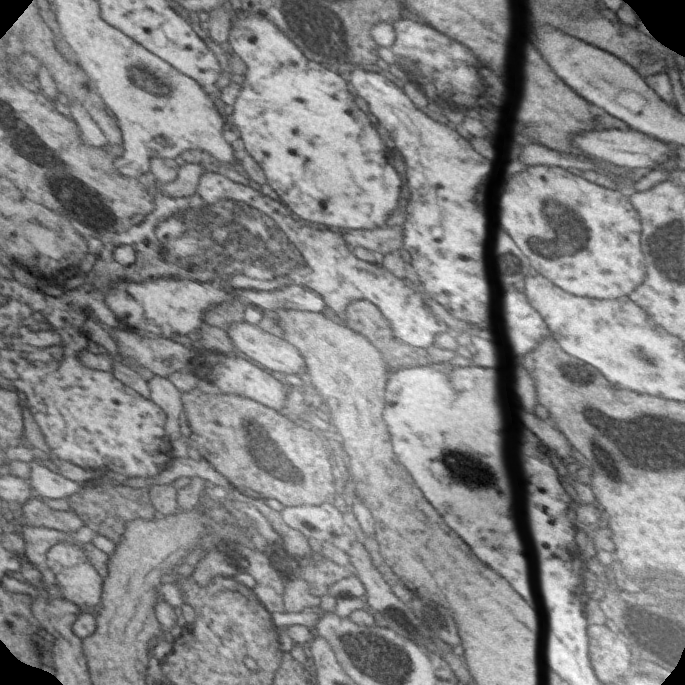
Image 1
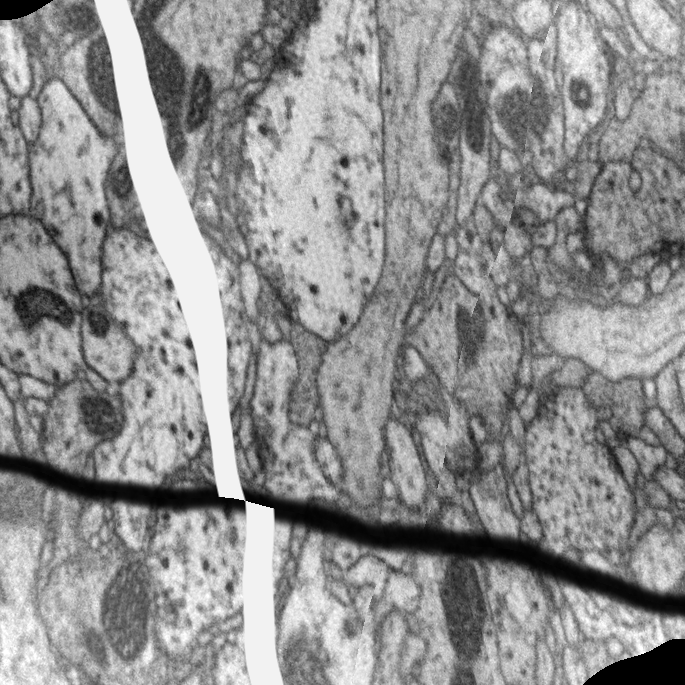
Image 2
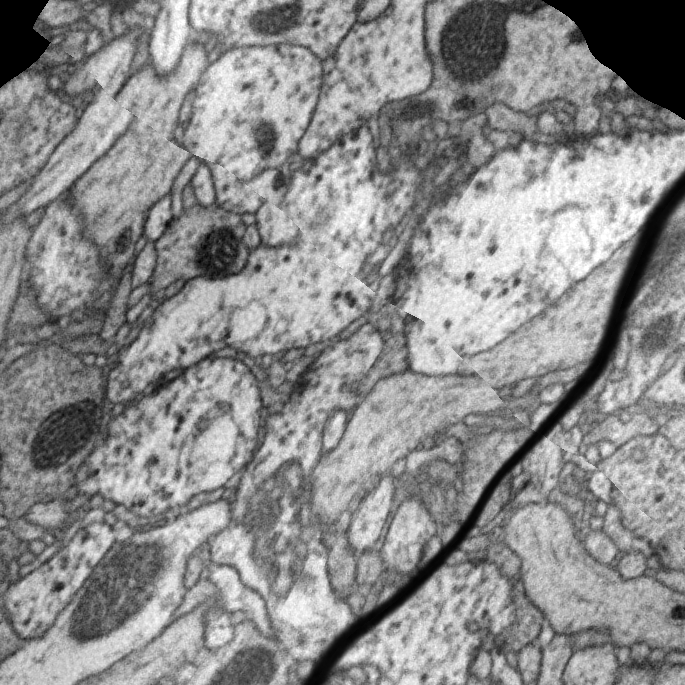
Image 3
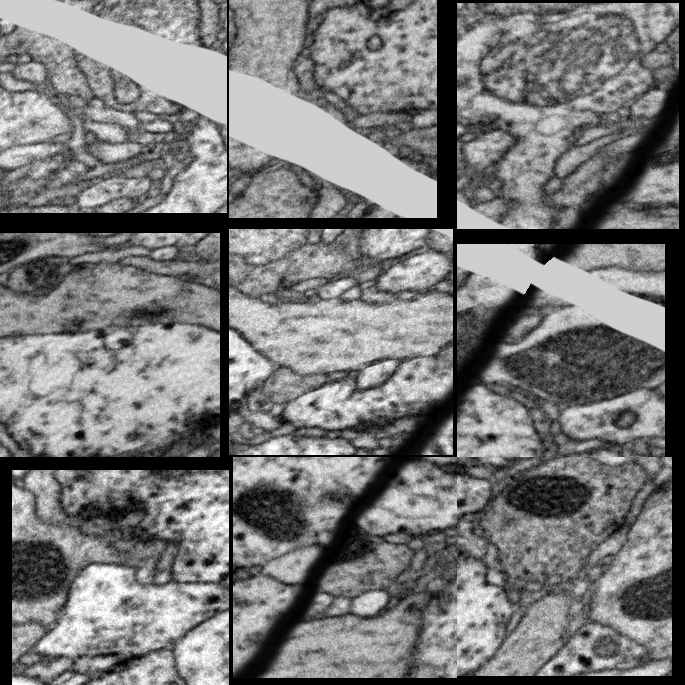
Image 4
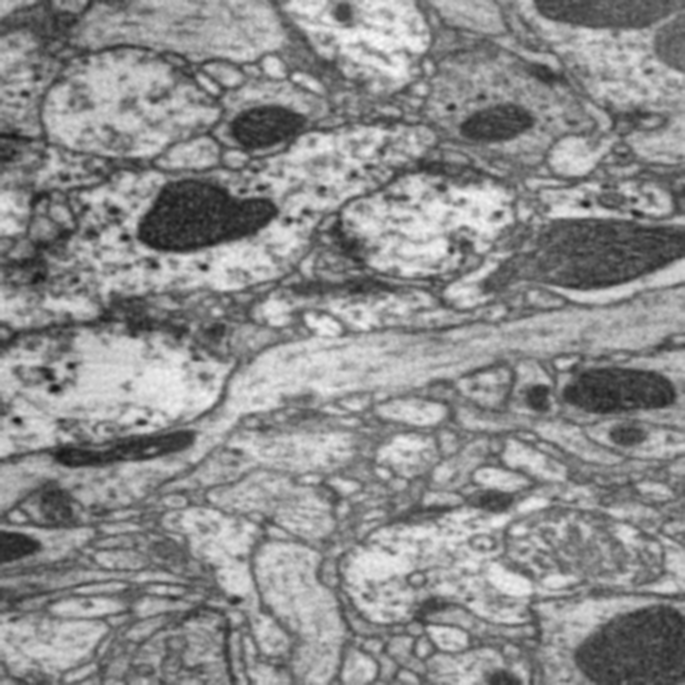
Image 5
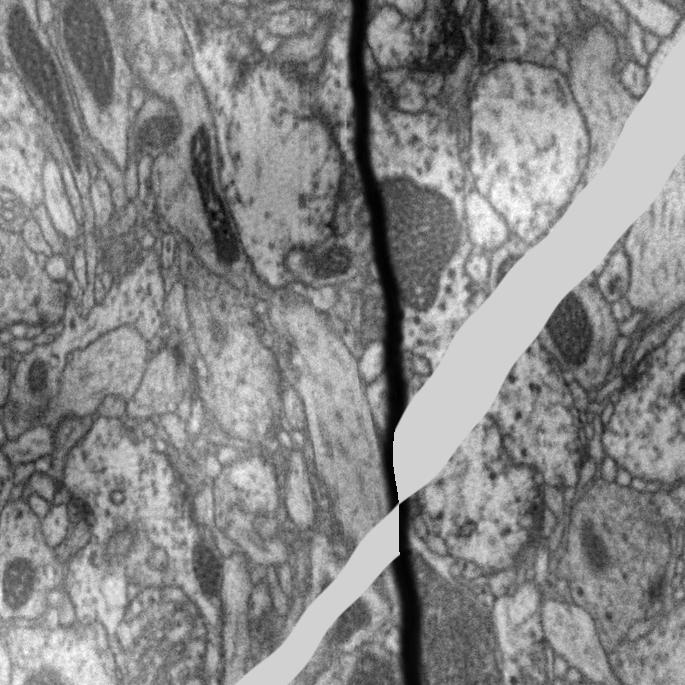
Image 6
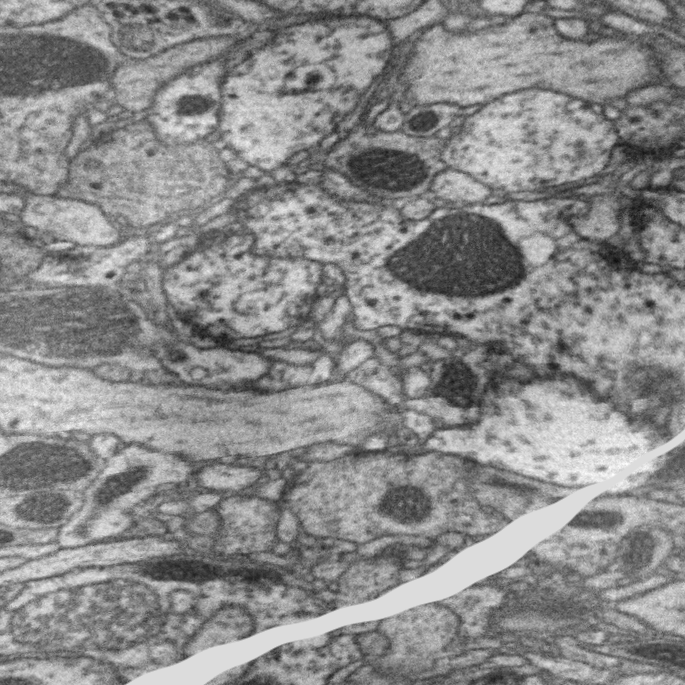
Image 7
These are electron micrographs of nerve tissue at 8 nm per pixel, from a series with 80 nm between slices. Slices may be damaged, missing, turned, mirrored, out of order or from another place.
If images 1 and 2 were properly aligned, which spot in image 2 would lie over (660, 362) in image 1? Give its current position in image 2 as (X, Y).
(57, 142)

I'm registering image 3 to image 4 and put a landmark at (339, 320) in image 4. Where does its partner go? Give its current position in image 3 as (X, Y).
(389, 442)

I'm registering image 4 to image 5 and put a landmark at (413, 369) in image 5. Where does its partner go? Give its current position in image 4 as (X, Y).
(445, 310)

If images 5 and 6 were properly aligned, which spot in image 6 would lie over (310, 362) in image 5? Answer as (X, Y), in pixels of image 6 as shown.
(328, 361)

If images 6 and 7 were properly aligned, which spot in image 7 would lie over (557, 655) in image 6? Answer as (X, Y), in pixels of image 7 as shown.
(58, 237)

